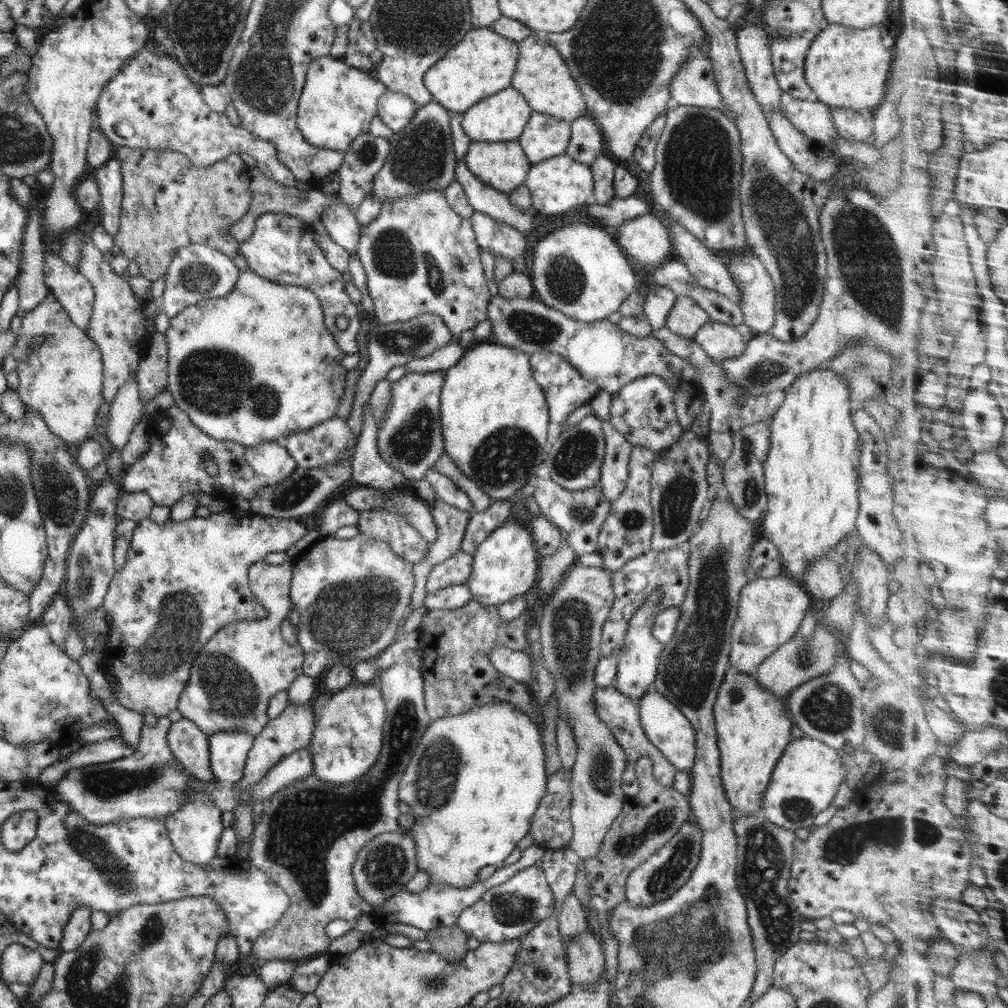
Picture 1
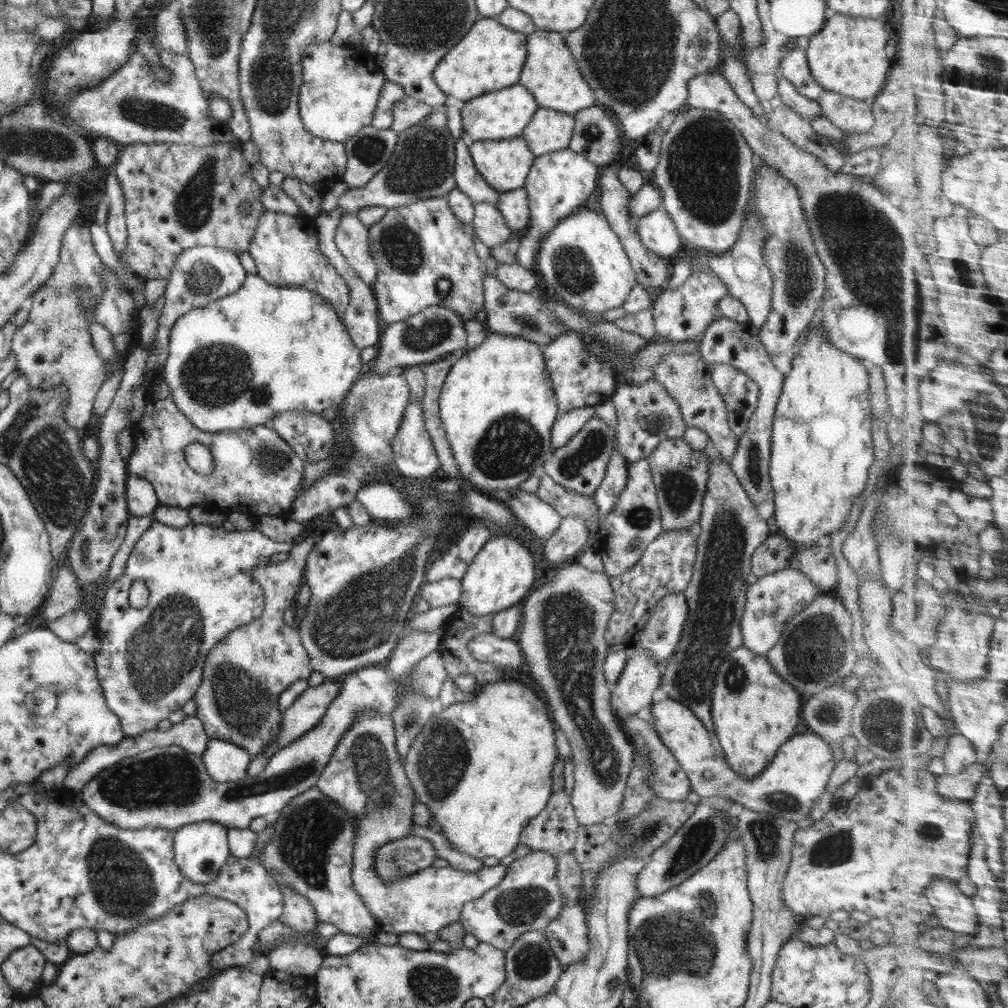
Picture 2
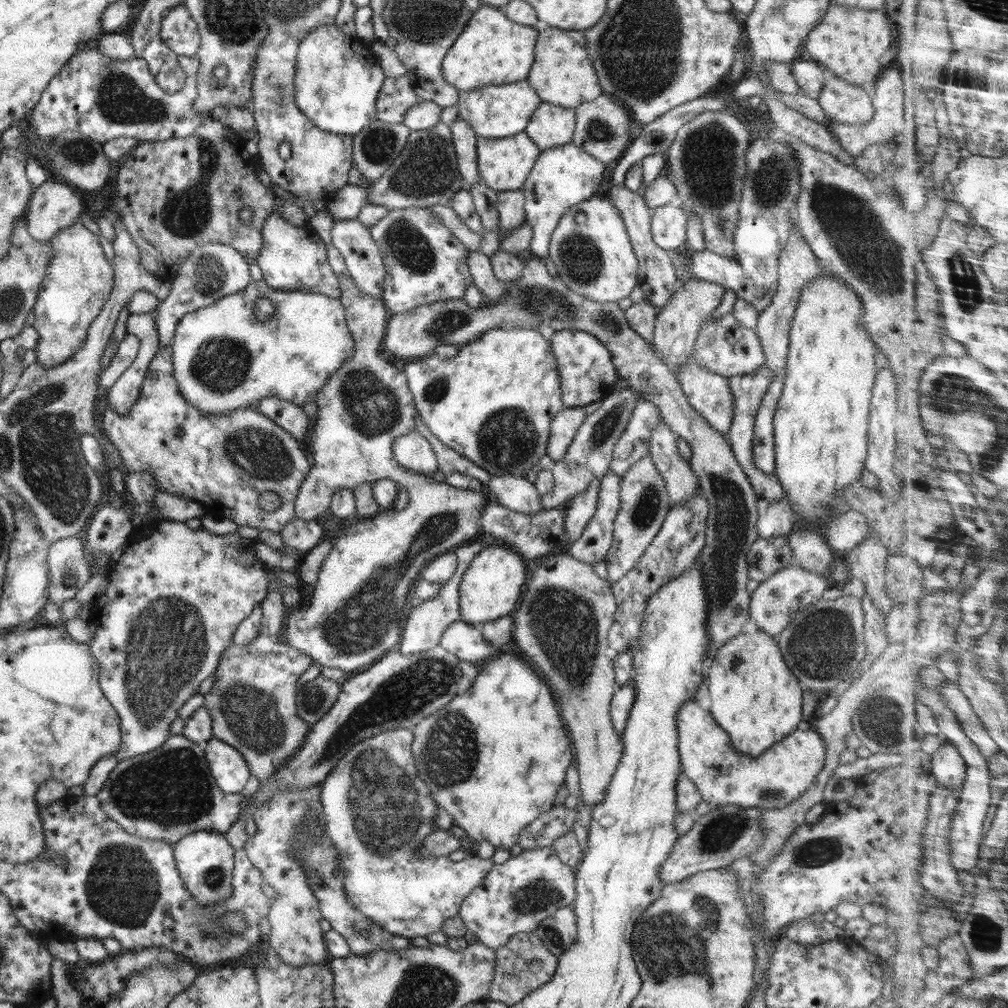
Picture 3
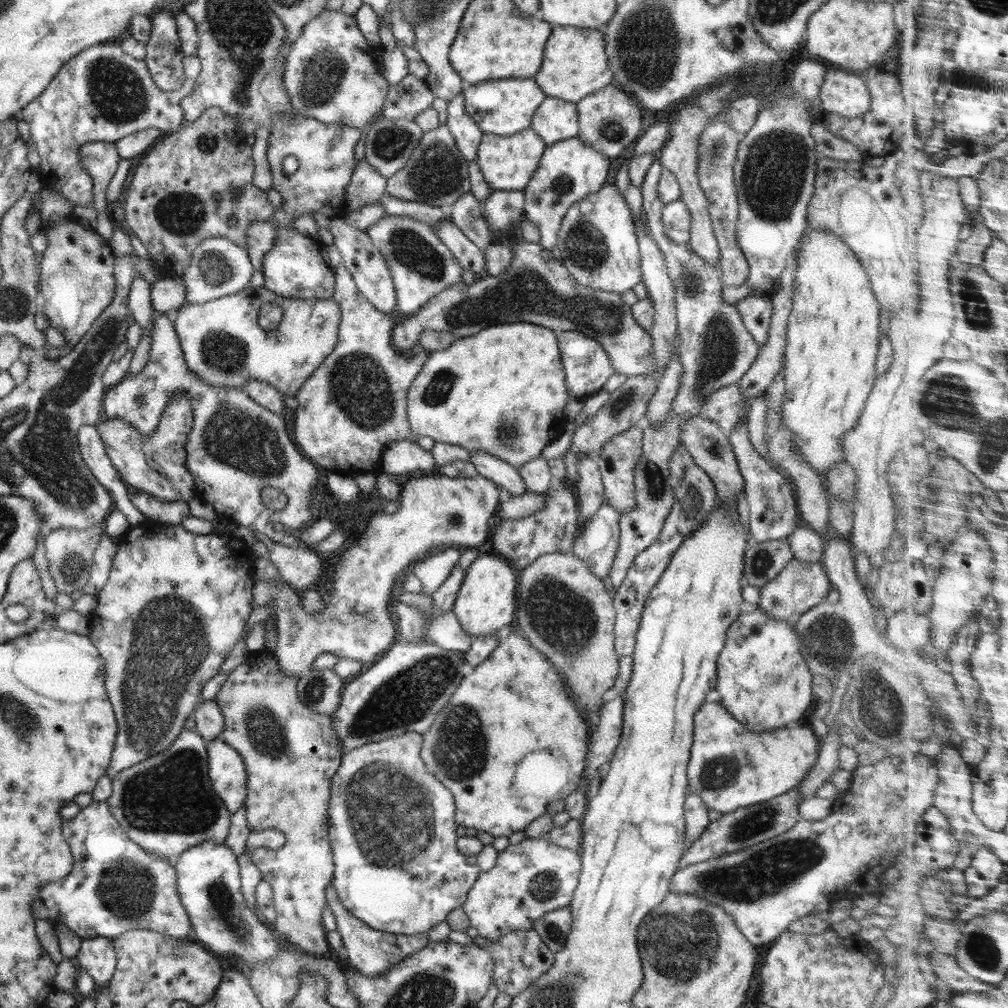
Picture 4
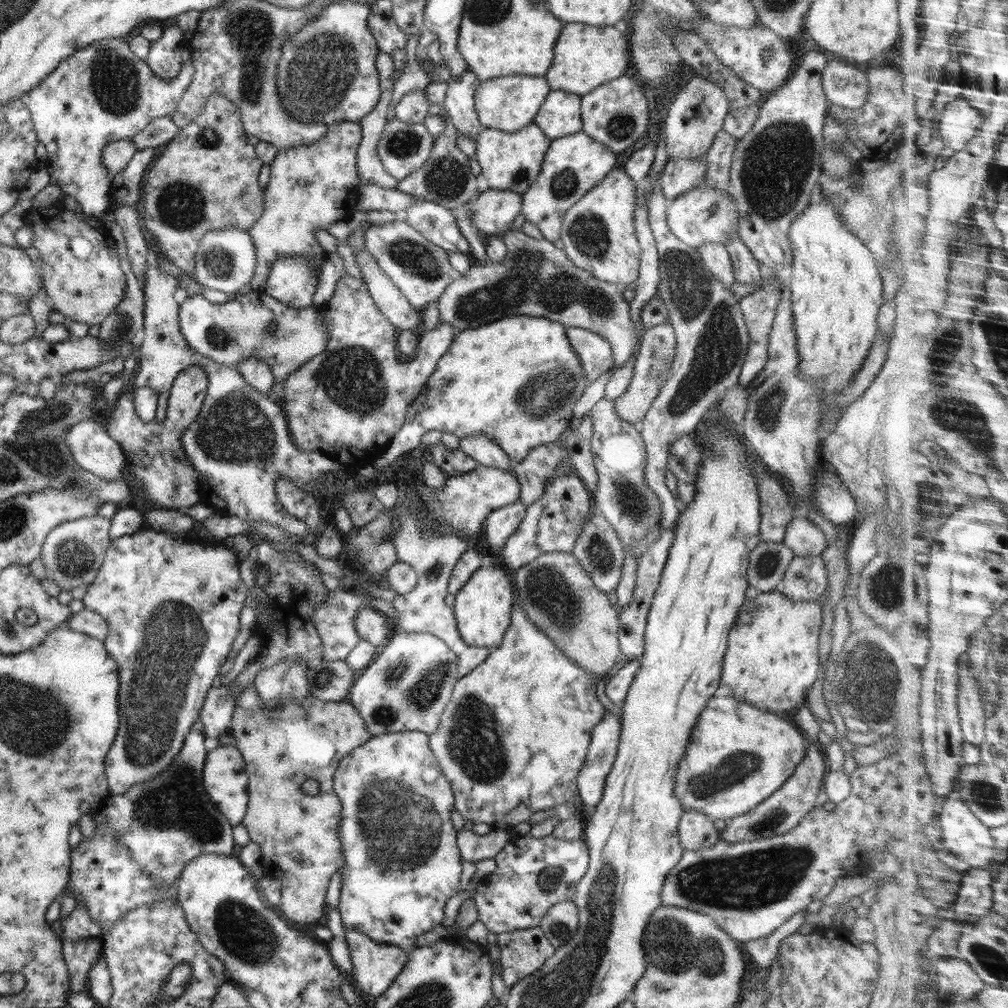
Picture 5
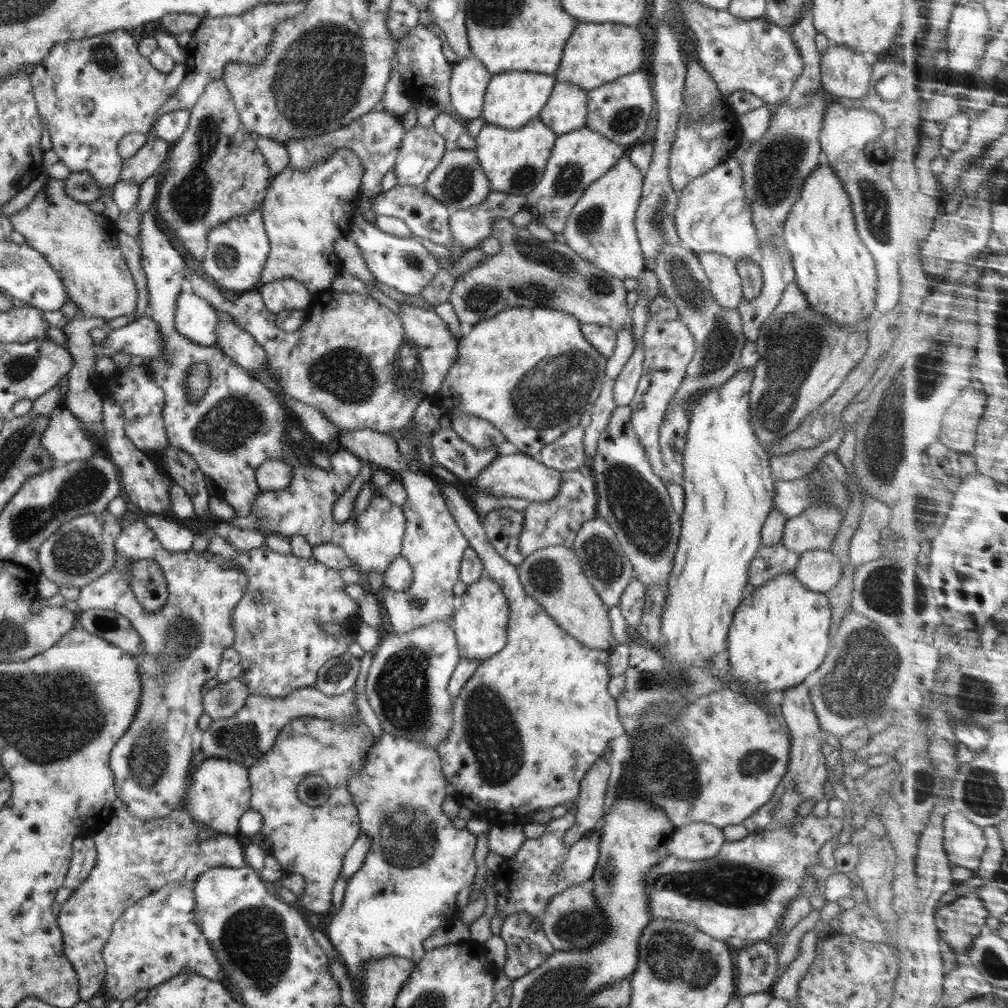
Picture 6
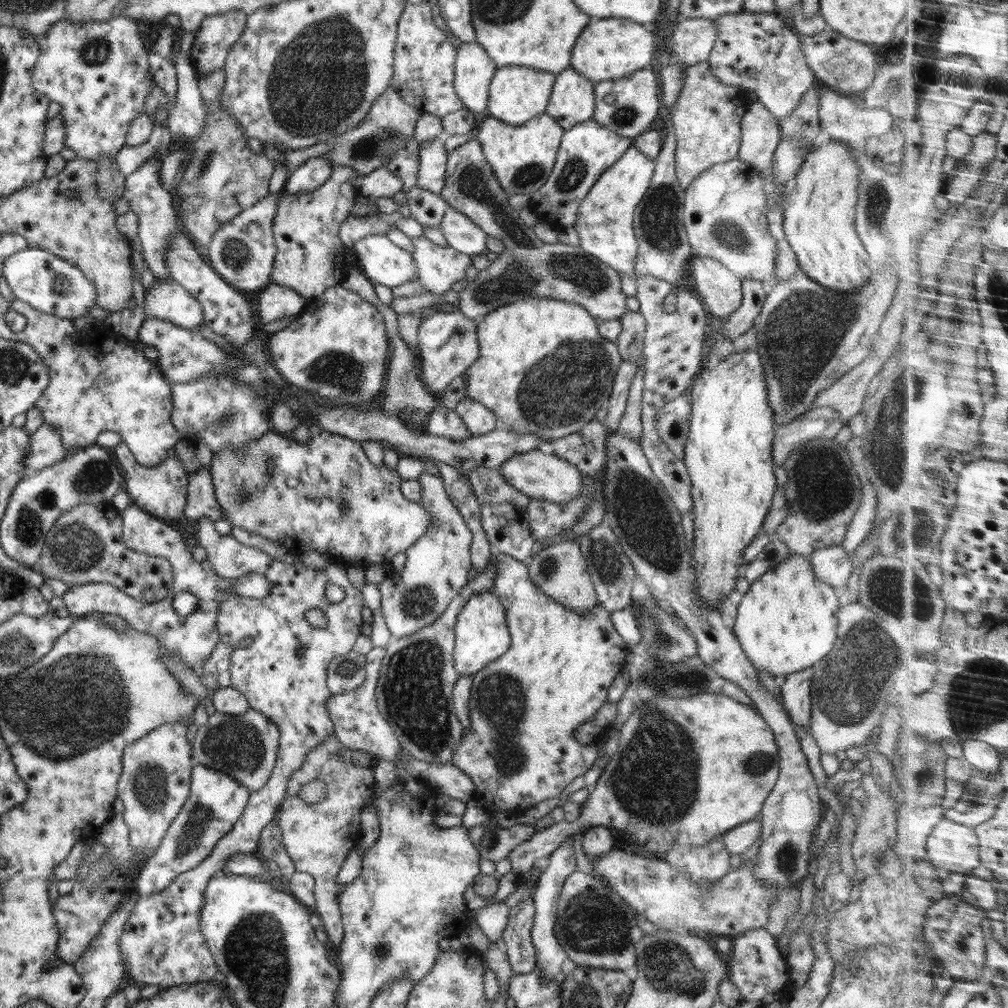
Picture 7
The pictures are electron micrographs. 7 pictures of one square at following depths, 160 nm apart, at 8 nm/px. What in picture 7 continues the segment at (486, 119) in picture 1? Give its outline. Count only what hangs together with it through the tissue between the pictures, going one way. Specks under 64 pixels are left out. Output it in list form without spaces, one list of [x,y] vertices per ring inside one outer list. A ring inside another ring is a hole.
[[[503,66],[496,69],[489,86],[488,106],[490,116],[518,126],[545,112],[555,83],[556,75],[529,66]]]

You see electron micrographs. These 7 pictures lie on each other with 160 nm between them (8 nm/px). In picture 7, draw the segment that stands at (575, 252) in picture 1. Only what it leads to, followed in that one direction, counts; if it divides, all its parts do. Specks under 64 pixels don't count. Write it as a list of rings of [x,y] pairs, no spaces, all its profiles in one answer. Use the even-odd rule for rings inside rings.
[[[631,145],[618,160],[607,168],[579,204],[574,227],[578,232],[580,249],[595,256],[619,274],[635,274],[634,260],[638,241],[633,229],[634,211],[649,189],[655,160],[650,160]]]

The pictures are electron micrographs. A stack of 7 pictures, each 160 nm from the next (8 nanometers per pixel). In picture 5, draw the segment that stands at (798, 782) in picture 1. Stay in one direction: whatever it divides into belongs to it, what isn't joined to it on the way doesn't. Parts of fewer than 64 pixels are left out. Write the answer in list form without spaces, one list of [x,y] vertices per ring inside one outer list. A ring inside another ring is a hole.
[[[734,696],[709,698],[690,733],[684,757],[676,767],[674,796],[683,812],[700,812],[714,820],[728,820],[746,814],[786,783],[806,757],[806,741],[802,732],[789,719],[762,711],[739,701]]]

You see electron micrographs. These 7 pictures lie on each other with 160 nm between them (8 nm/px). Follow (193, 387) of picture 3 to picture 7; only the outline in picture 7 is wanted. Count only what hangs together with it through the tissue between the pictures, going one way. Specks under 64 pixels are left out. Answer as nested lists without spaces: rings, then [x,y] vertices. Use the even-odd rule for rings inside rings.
[[[155,279],[154,285],[144,292],[145,318],[166,320],[179,328],[198,331],[203,324],[201,304],[180,284]]]

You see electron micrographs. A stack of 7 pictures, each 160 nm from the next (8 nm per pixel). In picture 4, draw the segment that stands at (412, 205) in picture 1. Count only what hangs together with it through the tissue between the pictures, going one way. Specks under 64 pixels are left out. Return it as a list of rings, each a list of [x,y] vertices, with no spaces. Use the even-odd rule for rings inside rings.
[[[384,215],[366,230],[376,249],[382,254],[392,274],[396,289],[396,309],[400,318],[413,315],[450,285],[458,285],[463,278],[462,268],[442,242],[435,230],[425,222],[406,215]]]

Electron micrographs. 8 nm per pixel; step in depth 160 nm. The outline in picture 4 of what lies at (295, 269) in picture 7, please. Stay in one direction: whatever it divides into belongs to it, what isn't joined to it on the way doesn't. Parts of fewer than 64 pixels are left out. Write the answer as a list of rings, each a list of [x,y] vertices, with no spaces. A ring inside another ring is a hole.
[[[297,114],[293,123],[285,123],[280,119],[273,122],[266,153],[273,176],[273,188],[282,195],[283,205],[268,220],[247,228],[246,251],[254,270],[262,271],[262,258],[272,250],[278,227],[293,228],[293,220],[298,215],[312,216],[312,212],[322,213],[329,219],[344,217],[348,213],[343,196],[357,165],[354,148],[362,138],[362,133],[358,128],[345,124],[324,124],[301,114]],[[285,156],[296,156],[299,166],[295,173],[284,173],[282,160]]]

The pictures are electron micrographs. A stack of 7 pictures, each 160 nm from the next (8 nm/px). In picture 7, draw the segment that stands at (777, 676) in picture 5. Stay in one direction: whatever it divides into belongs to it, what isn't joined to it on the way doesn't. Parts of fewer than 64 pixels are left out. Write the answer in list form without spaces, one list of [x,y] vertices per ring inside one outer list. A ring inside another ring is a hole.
[[[791,552],[784,562],[751,583],[737,606],[737,616],[730,623],[739,645],[756,670],[765,670],[775,677],[787,677],[793,672],[813,667],[834,648],[837,639],[837,612],[842,603],[841,595],[835,587],[816,578],[808,557]]]

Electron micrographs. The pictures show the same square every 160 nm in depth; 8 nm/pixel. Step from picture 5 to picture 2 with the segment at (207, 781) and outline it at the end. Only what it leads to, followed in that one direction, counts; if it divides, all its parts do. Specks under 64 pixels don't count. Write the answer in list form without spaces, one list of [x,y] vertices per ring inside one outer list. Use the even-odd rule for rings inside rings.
[[[210,739],[202,756],[208,775],[218,782],[240,781],[248,776],[250,753],[232,742]]]

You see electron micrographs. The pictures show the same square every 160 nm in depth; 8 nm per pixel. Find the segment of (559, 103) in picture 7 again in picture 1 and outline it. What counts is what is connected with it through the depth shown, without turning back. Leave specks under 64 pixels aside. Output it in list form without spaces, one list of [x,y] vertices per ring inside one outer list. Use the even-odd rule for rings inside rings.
[[[533,112],[524,132],[517,138],[532,165],[564,155],[571,139],[571,123]]]

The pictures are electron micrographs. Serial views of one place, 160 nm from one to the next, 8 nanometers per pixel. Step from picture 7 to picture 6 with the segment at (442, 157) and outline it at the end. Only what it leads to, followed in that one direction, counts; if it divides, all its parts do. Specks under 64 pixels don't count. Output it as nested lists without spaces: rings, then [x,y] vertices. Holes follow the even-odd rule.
[[[417,124],[407,130],[393,166],[397,184],[424,189],[428,175],[438,166],[446,150],[444,137],[433,127]]]

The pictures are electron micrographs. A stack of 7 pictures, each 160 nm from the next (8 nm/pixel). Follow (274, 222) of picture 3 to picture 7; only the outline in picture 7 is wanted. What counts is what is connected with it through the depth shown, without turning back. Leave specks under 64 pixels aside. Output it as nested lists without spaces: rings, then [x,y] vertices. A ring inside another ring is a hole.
[[[269,284],[258,296],[262,323],[273,323],[304,312],[306,299],[286,286]]]

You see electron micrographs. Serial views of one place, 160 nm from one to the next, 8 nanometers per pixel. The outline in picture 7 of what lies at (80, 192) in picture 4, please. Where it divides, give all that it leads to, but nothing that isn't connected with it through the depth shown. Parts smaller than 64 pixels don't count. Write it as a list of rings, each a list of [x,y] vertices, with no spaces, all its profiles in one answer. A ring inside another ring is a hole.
[[[113,16],[110,20],[72,22],[61,20],[38,38],[40,55],[32,73],[33,87],[52,102],[62,106],[59,114],[65,124],[64,146],[76,152],[76,158],[97,160],[99,156],[114,156],[125,145],[129,126],[141,112],[154,82],[149,67],[149,48],[138,32],[138,22],[129,16]]]

